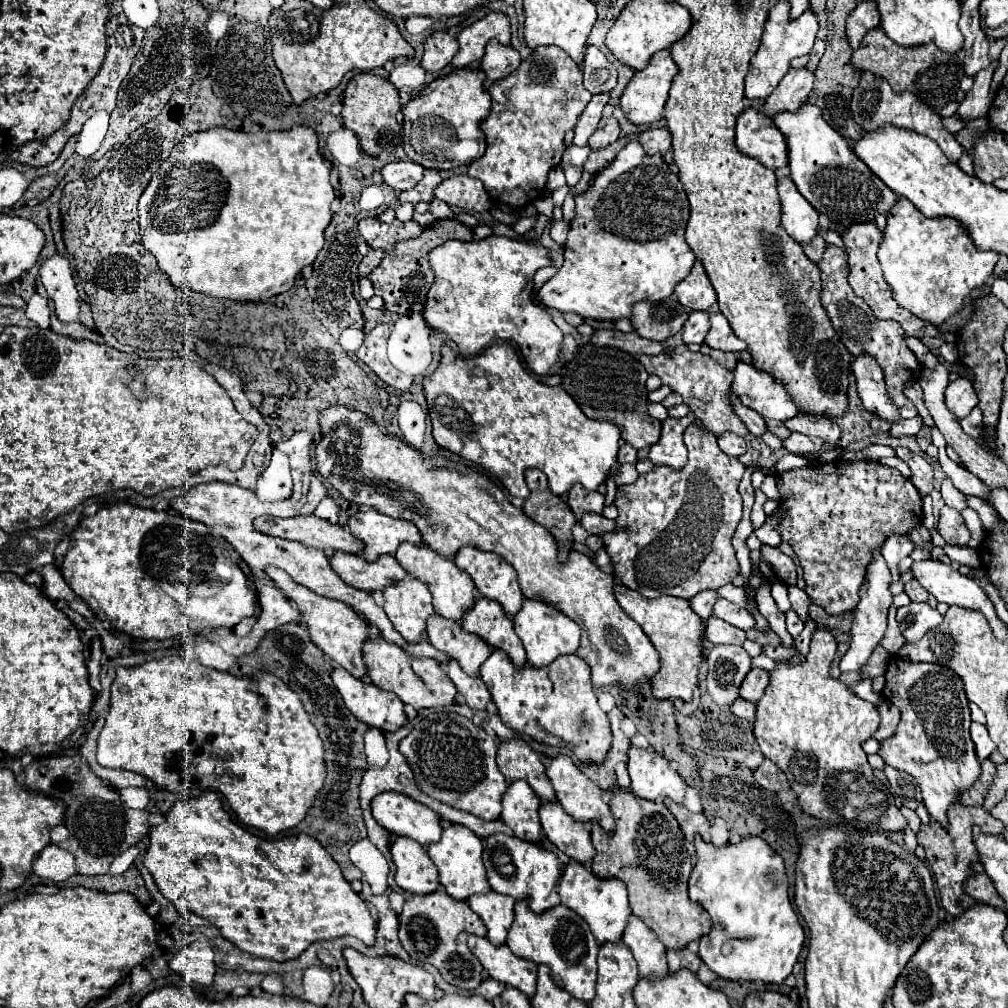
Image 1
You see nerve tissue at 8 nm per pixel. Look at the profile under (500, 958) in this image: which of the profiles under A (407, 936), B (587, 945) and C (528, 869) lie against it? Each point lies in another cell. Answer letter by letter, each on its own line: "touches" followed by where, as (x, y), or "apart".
A: touches (472, 951)
B: touches (519, 956)
C: apart

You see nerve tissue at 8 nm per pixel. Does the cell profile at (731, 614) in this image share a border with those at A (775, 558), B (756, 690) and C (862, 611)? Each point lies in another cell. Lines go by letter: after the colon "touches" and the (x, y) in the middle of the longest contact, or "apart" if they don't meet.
A: apart
B: apart
C: apart

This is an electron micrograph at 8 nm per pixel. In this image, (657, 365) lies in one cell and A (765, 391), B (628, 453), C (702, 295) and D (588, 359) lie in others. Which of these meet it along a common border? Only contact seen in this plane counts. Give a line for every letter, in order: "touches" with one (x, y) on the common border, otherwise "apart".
A: touches (732, 380)
B: apart
C: apart
D: touches (642, 365)

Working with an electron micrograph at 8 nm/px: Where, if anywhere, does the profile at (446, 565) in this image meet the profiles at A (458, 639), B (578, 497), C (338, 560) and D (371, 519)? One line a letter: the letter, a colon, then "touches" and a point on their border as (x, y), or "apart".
A: touches (446, 617)
B: apart
C: touches (400, 563)
D: touches (408, 542)

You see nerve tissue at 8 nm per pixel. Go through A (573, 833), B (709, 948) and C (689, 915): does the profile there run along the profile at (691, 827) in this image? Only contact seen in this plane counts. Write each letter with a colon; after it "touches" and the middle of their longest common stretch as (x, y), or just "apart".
A: apart
B: touches (700, 837)
C: touches (674, 818)

